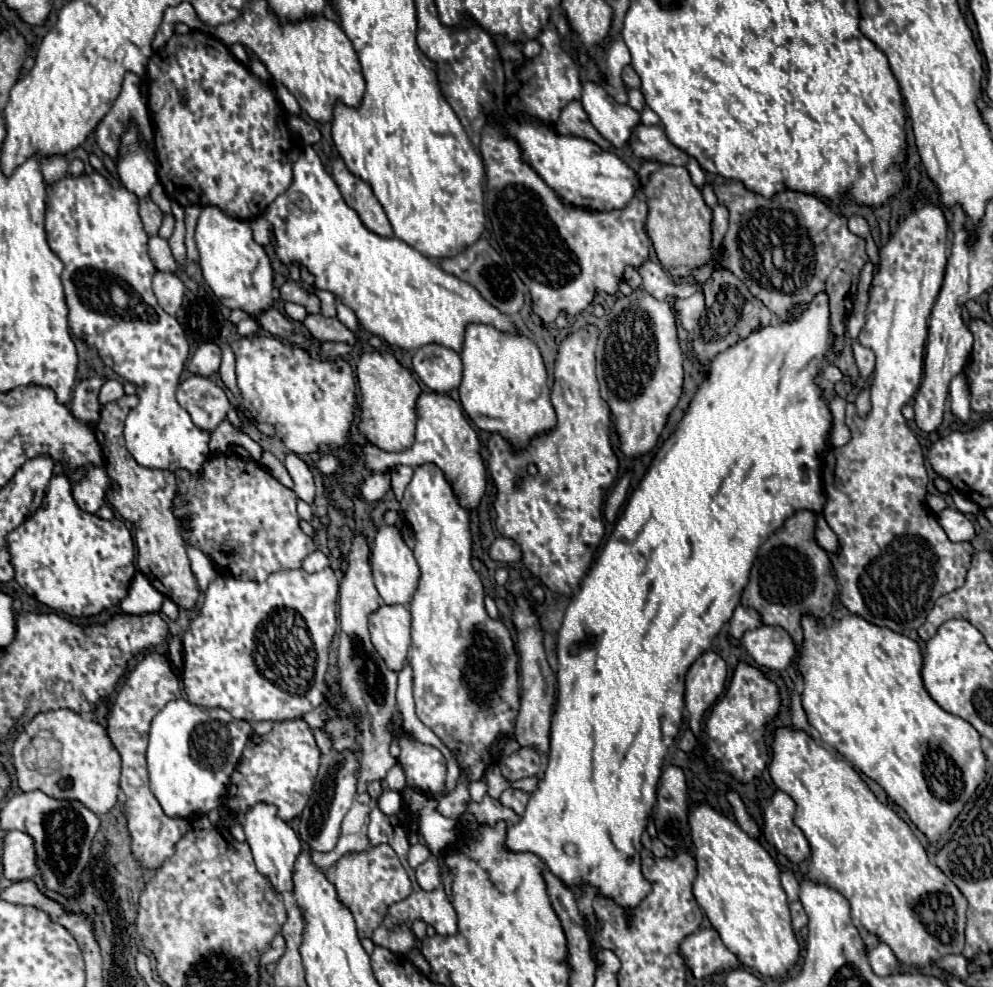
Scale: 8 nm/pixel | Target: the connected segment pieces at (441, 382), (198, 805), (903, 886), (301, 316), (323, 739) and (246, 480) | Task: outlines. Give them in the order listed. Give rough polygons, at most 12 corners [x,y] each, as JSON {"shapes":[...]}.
{"shapes":[[[441,344],[413,354],[413,370],[435,392],[453,392],[461,356]],[[173,700],[151,722],[149,788],[169,818],[225,802],[253,736]],[[807,732],[773,784],[807,878],[905,966],[965,944],[967,900],[897,812]],[[285,304],[289,318],[303,322],[309,316],[299,304]],[[323,728],[311,730],[321,754],[331,752],[331,738]],[[255,460],[175,470],[185,544],[263,582],[317,550]]]}

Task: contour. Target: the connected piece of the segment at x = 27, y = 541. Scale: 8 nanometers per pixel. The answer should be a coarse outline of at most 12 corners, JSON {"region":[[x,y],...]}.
{"region":[[65,474],[7,534],[19,586],[67,616],[117,606],[127,526],[83,512]]}

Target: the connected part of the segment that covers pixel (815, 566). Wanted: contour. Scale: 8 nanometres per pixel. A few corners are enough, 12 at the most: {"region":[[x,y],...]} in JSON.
{"region":[[799,510],[759,548],[741,604],[801,646],[801,616],[837,594],[816,515]]}

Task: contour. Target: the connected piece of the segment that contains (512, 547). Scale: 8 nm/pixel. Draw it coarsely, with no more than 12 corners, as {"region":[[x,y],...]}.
{"region":[[497,538],[489,550],[493,560],[519,562],[521,548],[509,538]]}

